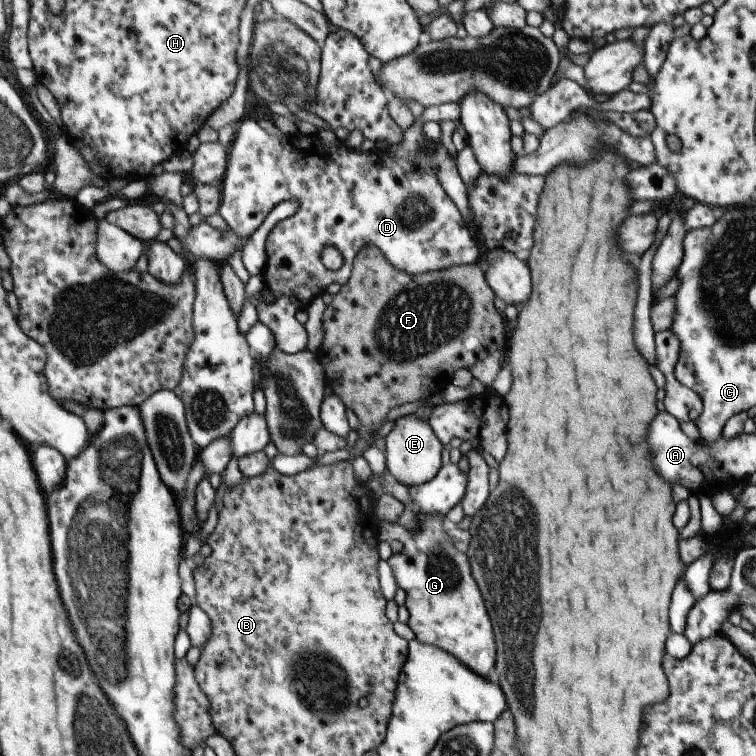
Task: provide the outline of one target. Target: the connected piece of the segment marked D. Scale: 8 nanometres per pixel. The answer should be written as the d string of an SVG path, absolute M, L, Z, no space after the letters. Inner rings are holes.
M241 118L237 122L234 139L227 150L225 172L218 183L220 203L217 213L228 228L245 240L274 205L287 199L298 202L295 214L279 221L266 236L266 257L261 274L263 287L253 295L257 302L254 308L258 321L271 331L274 346L279 350L293 354L307 348L304 325L293 315L297 310L307 309L314 296L323 296L331 283L342 285L347 282L352 260L363 244L375 245L391 266L408 275L478 262L479 250L462 214L428 167L430 152L437 142L426 139L424 135L422 141L421 151L414 158L401 160L379 148L364 154L343 146L338 140L323 145L317 136L298 134L294 130L279 138L267 134L253 119ZM325 245L331 245L342 256L342 265L336 271L327 270L321 264L320 252ZM264 290L273 296L273 301L260 300L257 294Z

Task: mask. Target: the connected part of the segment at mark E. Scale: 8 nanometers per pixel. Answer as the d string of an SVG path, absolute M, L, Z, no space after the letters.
M415 415L396 418L391 430L383 438L381 448L384 451L388 473L396 481L406 485L426 483L437 474L441 466L439 453L442 444L429 423L426 420L420 420Z

